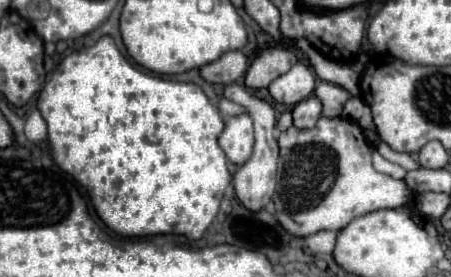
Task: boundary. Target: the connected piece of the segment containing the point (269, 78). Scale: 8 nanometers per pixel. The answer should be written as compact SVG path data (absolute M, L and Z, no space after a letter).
M267 48L261 56L257 56L247 74L245 86L247 88L267 88L277 76L285 74L293 66L293 52L289 48Z

